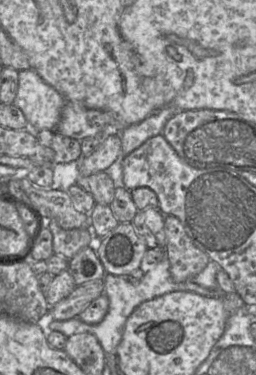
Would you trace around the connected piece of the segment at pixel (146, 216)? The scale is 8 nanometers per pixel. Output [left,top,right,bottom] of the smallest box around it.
[131,208,165,249]

